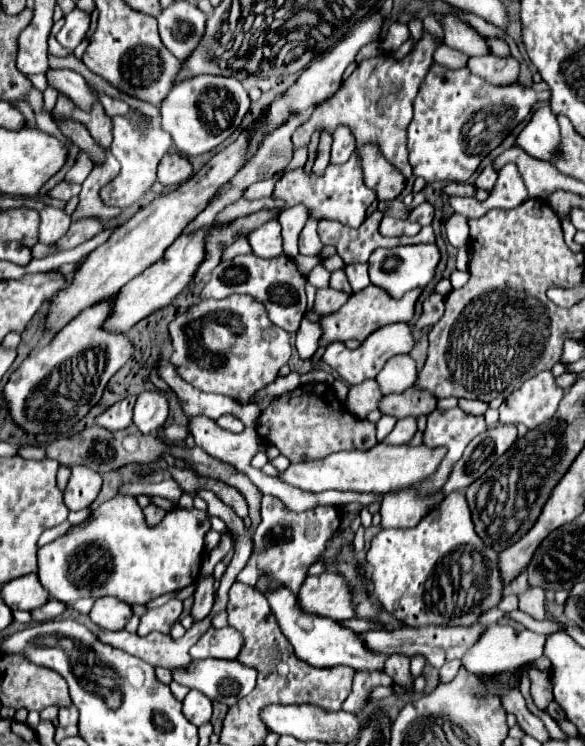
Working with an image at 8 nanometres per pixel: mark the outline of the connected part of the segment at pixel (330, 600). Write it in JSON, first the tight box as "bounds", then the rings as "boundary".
{"bounds":[299,572,357,620],"boundary":[[[325,572],[321,576],[309,576],[299,592],[301,608],[329,616],[333,620],[357,618],[353,608],[353,588],[337,572]]]}

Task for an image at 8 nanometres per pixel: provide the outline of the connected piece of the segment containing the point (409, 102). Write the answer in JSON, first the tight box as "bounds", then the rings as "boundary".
{"bounds":[293,30,443,178],"boundary":[[[425,30],[423,38],[403,60],[395,60],[391,54],[385,54],[385,52],[375,58],[363,60],[355,68],[355,72],[347,80],[343,80],[339,92],[333,94],[329,100],[321,102],[319,106],[315,106],[311,118],[293,132],[293,146],[295,148],[309,146],[309,138],[315,134],[315,130],[333,134],[337,126],[347,126],[355,136],[357,148],[363,148],[365,144],[375,144],[379,152],[405,178],[411,178],[413,172],[407,162],[405,128],[407,128],[407,122],[411,120],[413,100],[419,92],[419,86],[425,80],[429,68],[433,66],[433,52],[441,44],[443,44],[441,38],[435,38]]]}

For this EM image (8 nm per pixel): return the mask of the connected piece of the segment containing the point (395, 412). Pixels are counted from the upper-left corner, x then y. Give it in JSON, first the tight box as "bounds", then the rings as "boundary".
{"bounds":[379,390,435,420],"boundary":[[[405,390],[403,394],[387,394],[381,398],[379,402],[379,412],[393,416],[397,420],[407,418],[407,416],[421,416],[421,414],[429,414],[435,410],[435,402],[433,396],[429,396],[429,392],[419,392],[419,390]]]}

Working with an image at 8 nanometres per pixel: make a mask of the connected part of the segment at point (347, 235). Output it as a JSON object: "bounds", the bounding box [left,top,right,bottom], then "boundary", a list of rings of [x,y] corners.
{"bounds":[319,210,435,264],"boundary":[[[379,210],[369,214],[365,222],[351,230],[343,224],[333,220],[319,220],[319,238],[323,244],[333,244],[337,254],[345,260],[345,264],[367,262],[371,252],[379,246],[403,246],[403,244],[435,244],[435,234],[431,226],[423,226],[415,236],[399,236],[399,238],[385,238],[379,234]]]}

